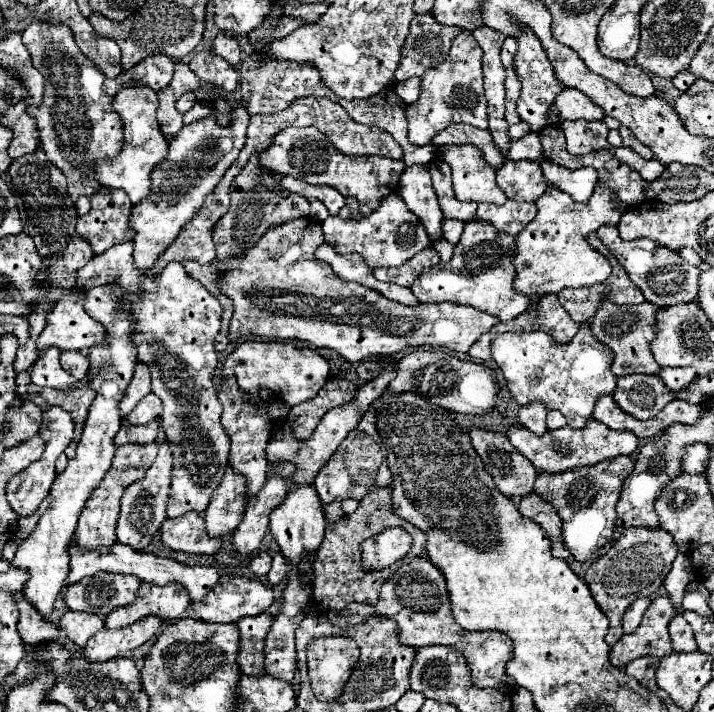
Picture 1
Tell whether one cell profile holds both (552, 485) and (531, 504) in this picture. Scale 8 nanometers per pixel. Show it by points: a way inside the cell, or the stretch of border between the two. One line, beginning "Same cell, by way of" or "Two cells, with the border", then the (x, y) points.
Two cells, with the border (533, 492), (552, 505), (560, 516), (562, 539), (571, 555)

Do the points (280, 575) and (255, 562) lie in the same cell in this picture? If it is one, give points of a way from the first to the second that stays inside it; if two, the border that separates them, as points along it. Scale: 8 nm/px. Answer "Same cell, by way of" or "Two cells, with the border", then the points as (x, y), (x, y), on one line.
Two cells, with the border (266, 576), (270, 572), (272, 566), (272, 554)

